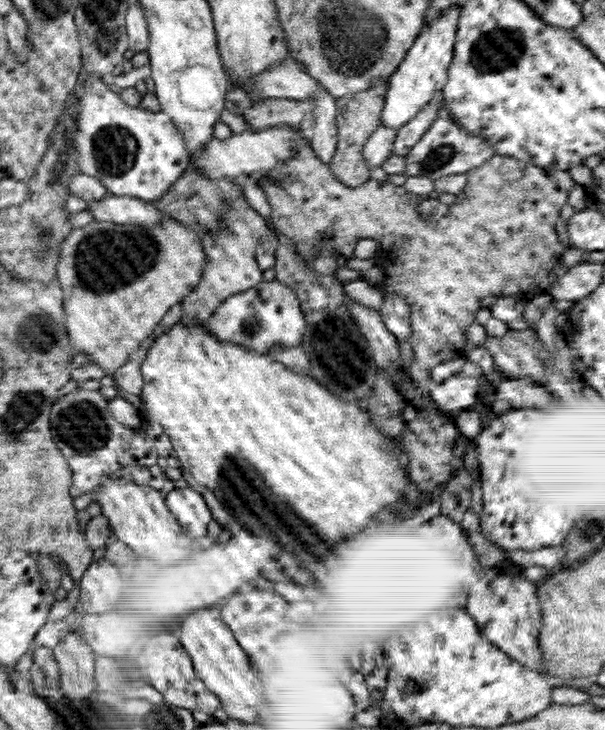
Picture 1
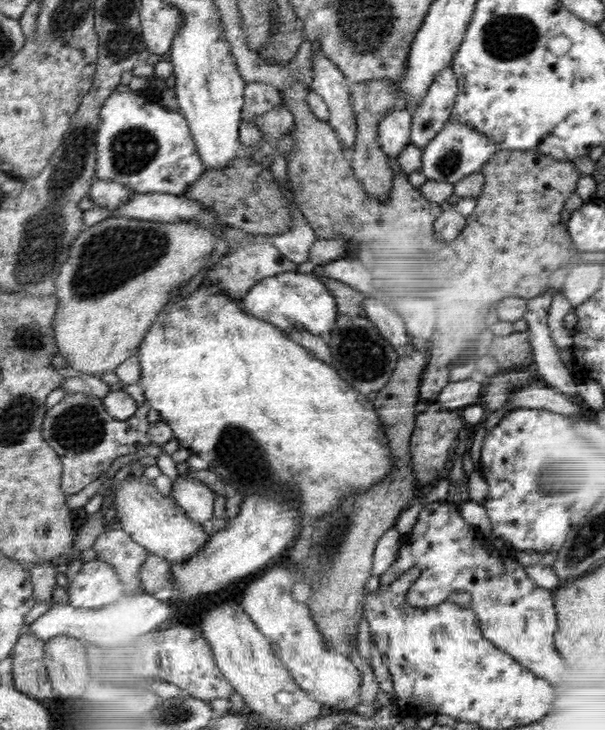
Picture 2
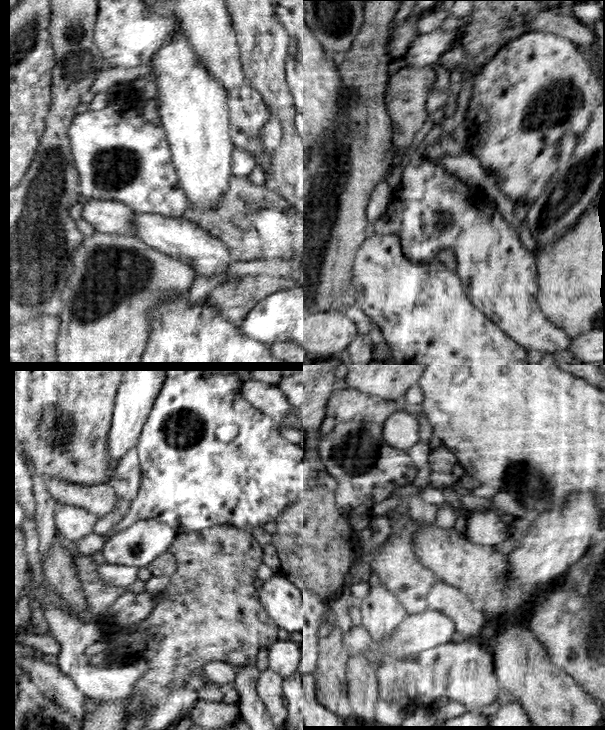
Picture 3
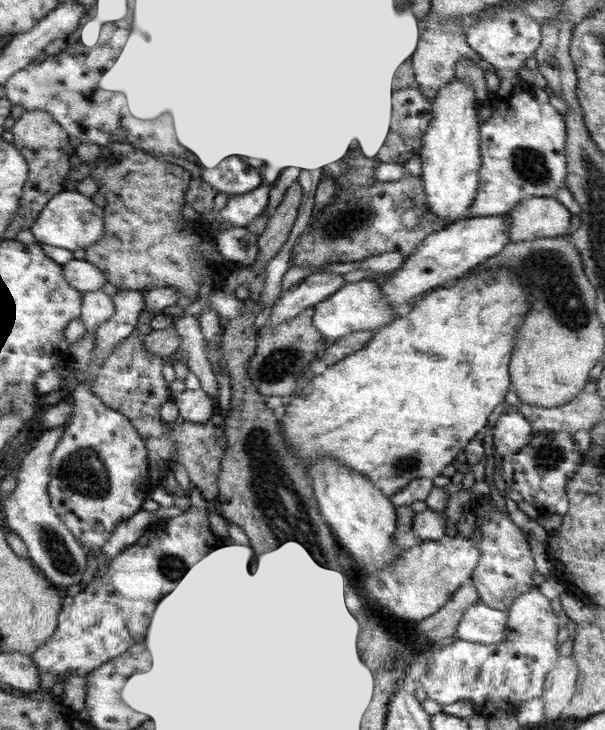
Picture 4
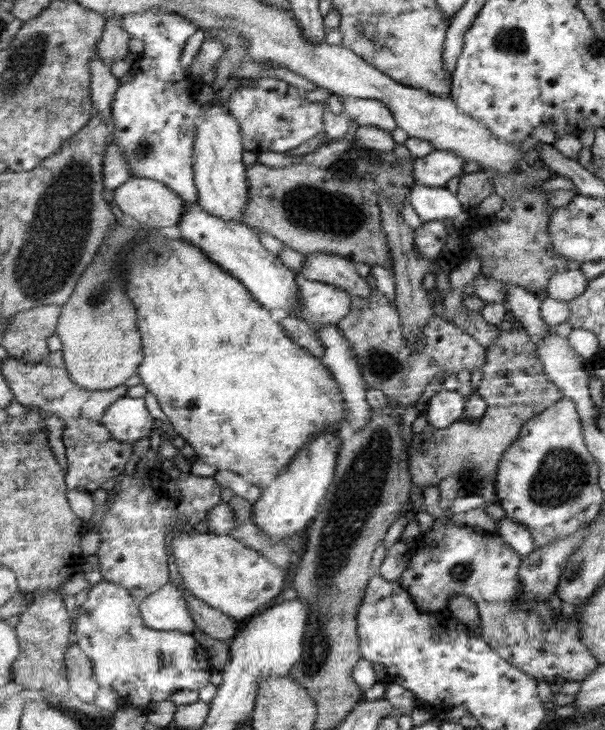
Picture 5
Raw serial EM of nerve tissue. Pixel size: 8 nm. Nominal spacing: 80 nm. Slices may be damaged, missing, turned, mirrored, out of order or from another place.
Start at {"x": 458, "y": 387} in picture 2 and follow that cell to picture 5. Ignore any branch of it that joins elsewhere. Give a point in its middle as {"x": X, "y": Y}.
{"x": 444, "y": 408}

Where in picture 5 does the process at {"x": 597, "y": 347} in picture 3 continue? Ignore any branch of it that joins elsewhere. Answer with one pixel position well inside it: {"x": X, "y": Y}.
{"x": 601, "y": 687}

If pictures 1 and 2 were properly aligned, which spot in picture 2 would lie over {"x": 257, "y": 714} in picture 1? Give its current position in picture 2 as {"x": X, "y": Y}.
{"x": 279, "y": 701}

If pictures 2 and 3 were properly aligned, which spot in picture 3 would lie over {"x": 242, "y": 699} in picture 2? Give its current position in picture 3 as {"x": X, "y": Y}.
{"x": 518, "y": 705}

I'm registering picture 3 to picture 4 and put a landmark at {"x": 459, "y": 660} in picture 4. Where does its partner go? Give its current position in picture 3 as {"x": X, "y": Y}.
{"x": 458, "y": 663}

